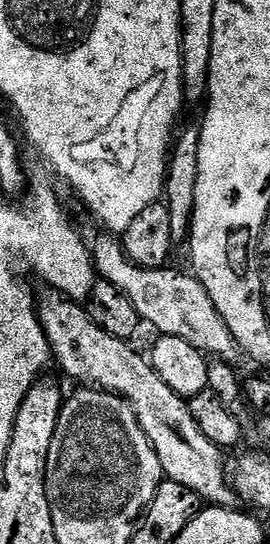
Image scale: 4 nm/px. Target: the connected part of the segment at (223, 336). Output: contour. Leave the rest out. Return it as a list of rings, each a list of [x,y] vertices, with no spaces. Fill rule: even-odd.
[[[104,233],[96,244],[93,242],[90,250],[97,276],[110,281],[110,285],[118,285],[118,289],[130,297],[134,309],[138,309],[141,320],[147,326],[149,323],[156,333],[181,338],[205,356],[217,357],[223,363],[240,365],[245,362],[244,350],[238,345],[234,333],[230,333],[230,325],[222,321],[214,301],[210,301],[210,293],[206,293],[195,274],[183,275],[169,269],[151,271],[134,265],[134,261],[126,257],[121,240],[108,233]]]

